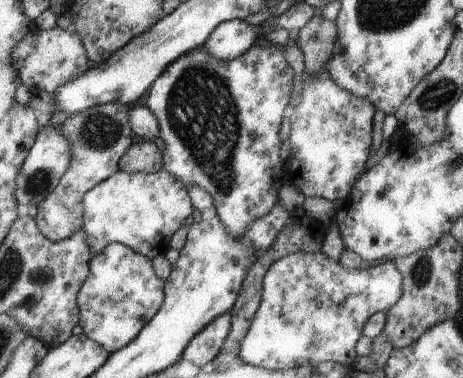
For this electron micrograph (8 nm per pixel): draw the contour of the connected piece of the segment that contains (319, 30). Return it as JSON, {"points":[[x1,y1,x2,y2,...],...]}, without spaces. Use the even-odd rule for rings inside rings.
{"points":[[314,16,299,31,295,45,303,53,305,73,308,76,316,76,325,69,334,55,338,35,335,22,324,16]]}

